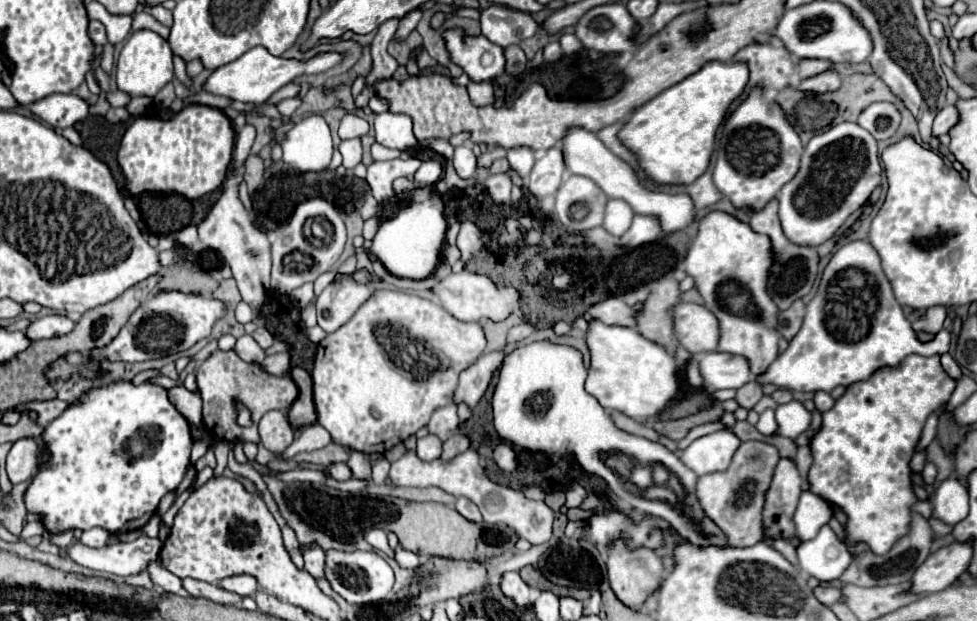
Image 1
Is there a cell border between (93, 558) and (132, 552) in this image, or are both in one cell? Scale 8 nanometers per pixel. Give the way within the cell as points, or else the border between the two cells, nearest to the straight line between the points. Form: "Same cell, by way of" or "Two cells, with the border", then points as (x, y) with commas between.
Same cell, by way of (115, 556)

